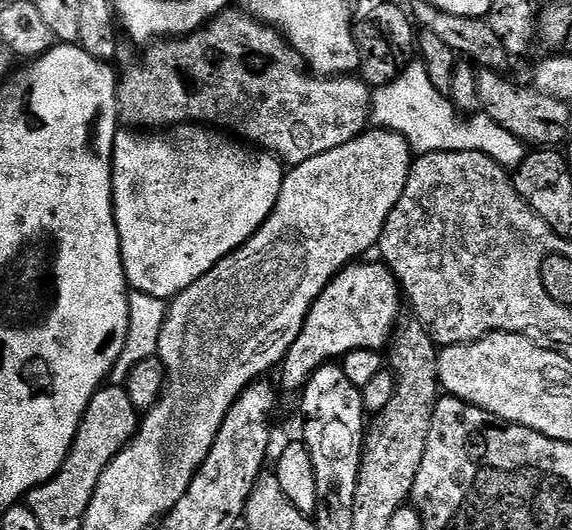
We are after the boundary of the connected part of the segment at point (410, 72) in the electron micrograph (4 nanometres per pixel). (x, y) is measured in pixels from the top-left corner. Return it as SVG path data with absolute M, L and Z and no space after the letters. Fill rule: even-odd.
M421 59L414 60L391 85L378 88L372 94L371 117L380 128L403 135L417 155L479 151L510 171L516 171L527 156L525 142L511 135L511 131L503 131L490 117L473 115L466 119L459 115L452 100L435 89Z

